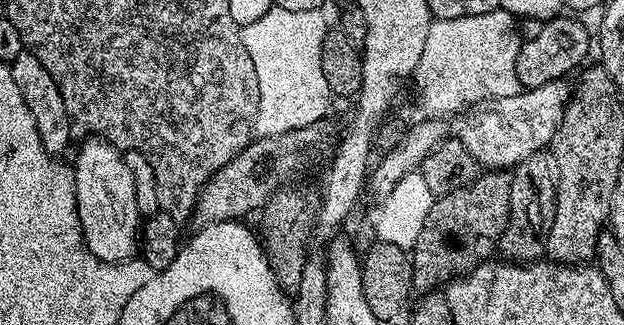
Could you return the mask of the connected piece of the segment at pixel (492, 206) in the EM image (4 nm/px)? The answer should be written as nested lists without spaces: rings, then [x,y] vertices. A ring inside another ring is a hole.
[[[484,170],[474,182],[433,199],[430,214],[426,214],[426,222],[422,226],[422,234],[418,234],[418,242],[410,249],[412,286],[417,293],[427,294],[447,285],[449,280],[466,275],[499,249],[500,239],[508,225],[510,186],[511,177],[507,171]]]

